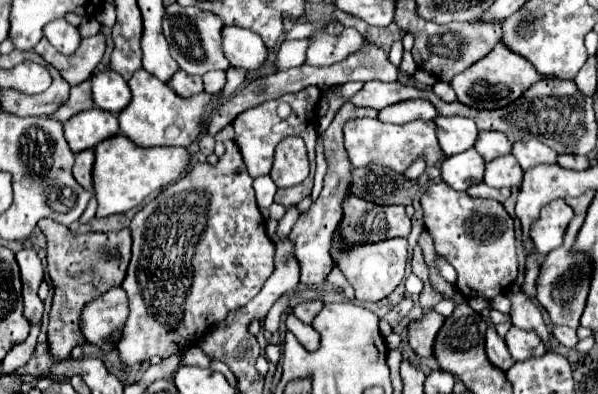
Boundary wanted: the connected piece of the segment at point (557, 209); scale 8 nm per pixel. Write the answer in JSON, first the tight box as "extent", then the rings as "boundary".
{"extent":[531,198,573,256],"boundary":[[[563,198],[553,200],[551,204],[541,208],[541,216],[535,222],[535,228],[531,228],[533,244],[541,256],[547,256],[551,250],[563,244],[563,236],[571,218],[573,218],[573,210]]]}

